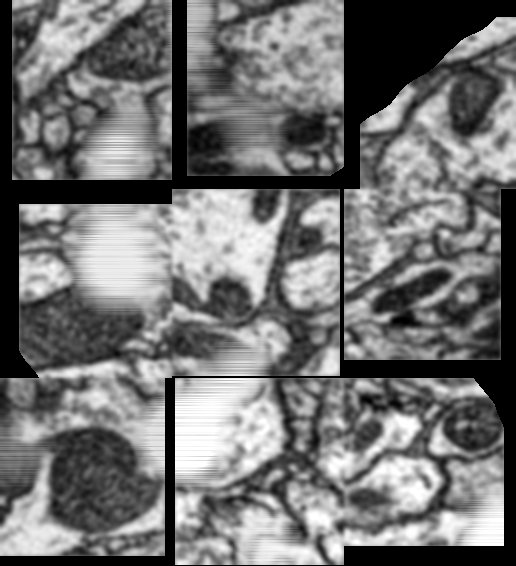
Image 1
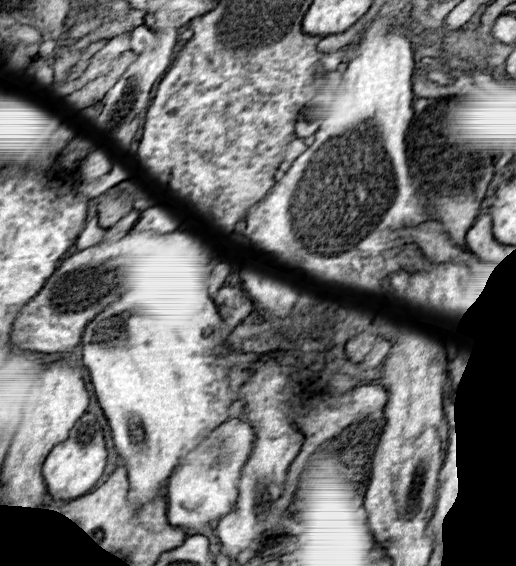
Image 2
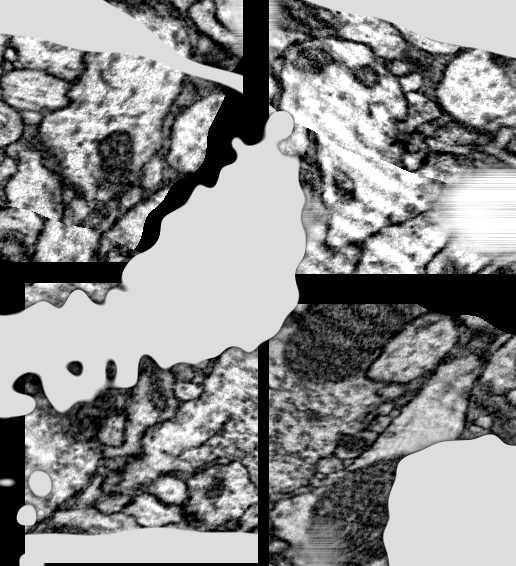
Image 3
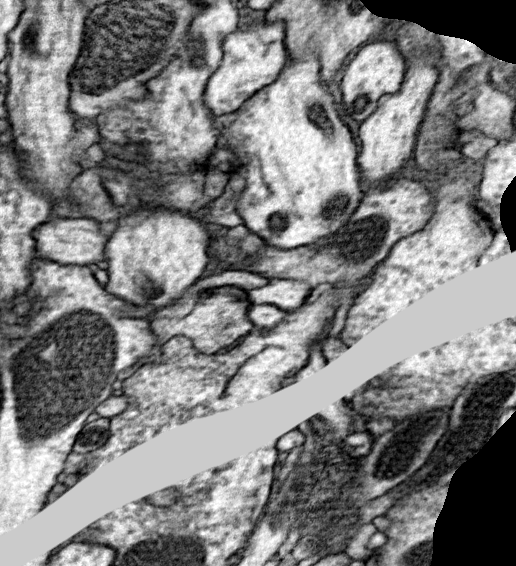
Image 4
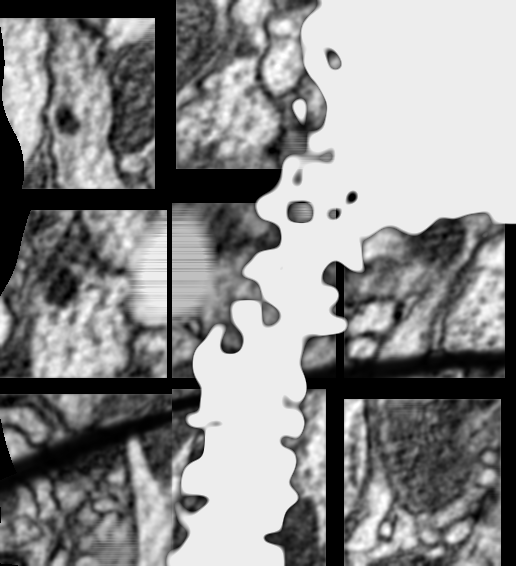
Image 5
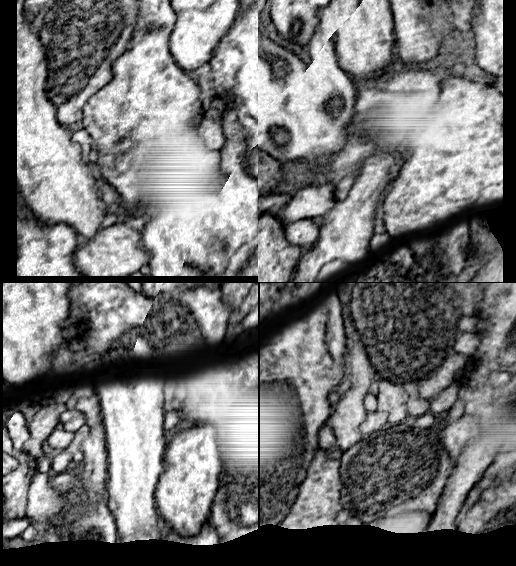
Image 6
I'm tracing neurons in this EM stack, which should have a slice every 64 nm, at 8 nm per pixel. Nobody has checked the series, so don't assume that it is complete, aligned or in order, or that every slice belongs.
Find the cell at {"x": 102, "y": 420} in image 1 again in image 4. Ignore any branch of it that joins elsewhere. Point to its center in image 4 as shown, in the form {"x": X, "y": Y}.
{"x": 78, "y": 344}

